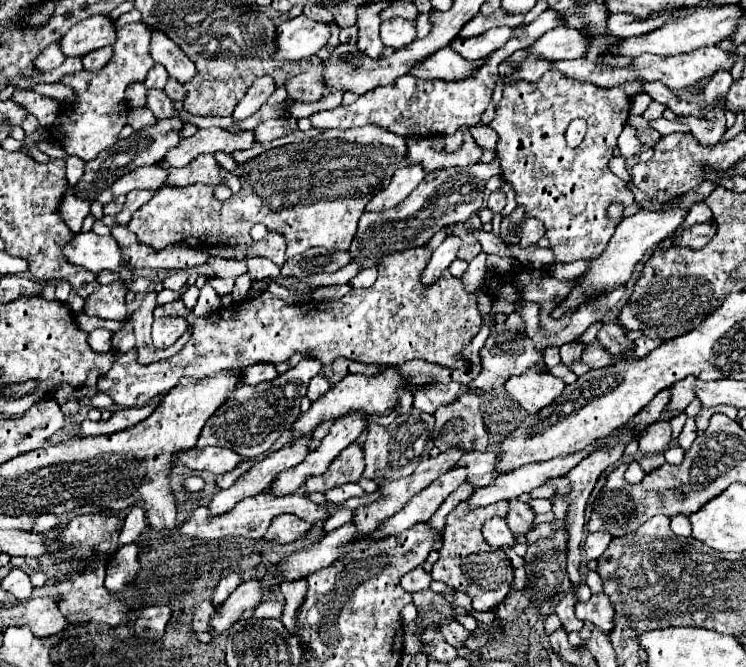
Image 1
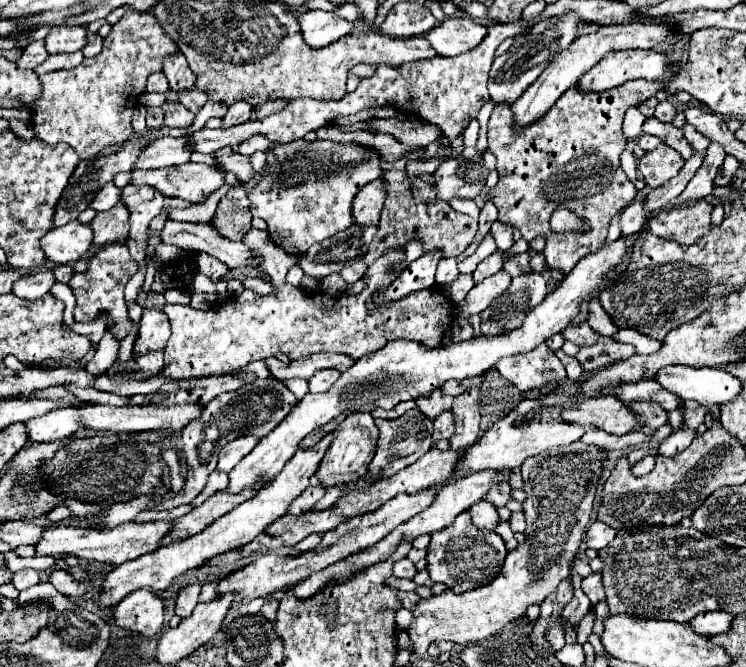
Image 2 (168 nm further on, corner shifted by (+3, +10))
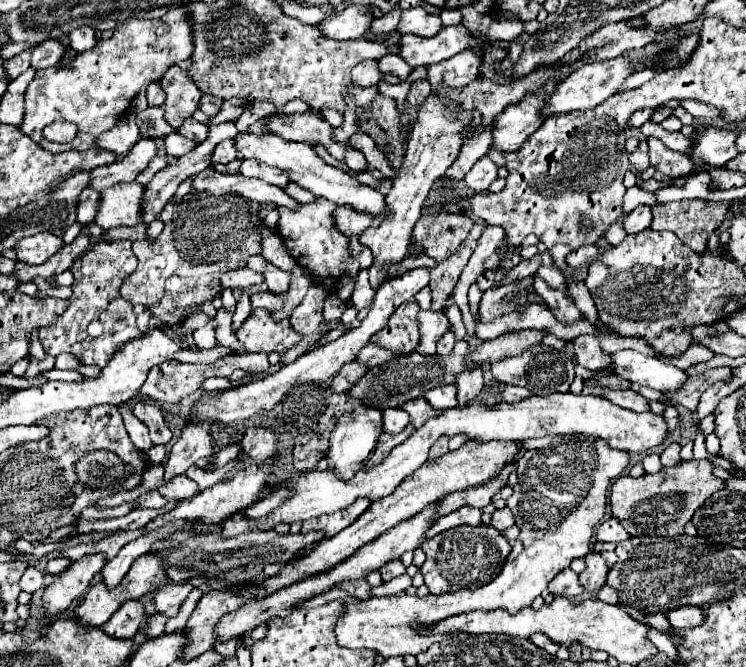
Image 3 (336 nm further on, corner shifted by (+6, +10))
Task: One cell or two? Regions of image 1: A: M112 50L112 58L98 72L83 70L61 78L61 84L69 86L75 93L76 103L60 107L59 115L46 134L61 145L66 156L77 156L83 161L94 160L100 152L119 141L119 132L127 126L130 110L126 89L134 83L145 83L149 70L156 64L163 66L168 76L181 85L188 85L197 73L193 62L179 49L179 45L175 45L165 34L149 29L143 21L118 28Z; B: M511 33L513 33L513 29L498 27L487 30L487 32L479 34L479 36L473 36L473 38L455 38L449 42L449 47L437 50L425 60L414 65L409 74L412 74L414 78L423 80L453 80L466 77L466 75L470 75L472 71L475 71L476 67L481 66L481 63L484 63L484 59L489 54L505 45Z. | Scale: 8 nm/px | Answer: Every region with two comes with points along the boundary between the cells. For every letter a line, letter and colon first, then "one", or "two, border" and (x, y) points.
A: two, border (152, 30), (149, 52), (156, 63)
B: two, border (449, 47), (465, 60), (483, 59)

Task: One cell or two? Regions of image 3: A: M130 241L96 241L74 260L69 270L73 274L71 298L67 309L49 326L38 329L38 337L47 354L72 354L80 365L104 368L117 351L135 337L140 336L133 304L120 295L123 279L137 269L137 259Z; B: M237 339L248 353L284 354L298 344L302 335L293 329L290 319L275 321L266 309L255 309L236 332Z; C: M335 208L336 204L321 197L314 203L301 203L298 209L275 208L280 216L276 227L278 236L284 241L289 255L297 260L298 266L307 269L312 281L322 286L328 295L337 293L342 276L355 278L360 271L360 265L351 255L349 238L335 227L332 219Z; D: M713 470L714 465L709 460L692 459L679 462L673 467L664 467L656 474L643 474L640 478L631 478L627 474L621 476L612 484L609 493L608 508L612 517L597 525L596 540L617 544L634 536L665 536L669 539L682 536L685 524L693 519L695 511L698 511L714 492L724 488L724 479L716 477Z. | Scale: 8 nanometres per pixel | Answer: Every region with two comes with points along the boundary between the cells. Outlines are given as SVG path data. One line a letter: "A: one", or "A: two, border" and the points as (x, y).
A: one
B: one
C: one
D: two, border (612, 517), (618, 520), (630, 536)

